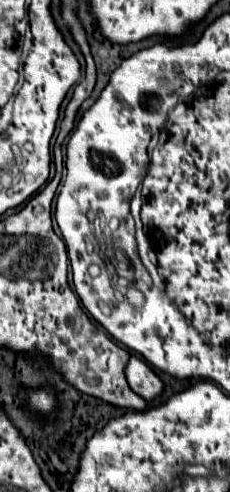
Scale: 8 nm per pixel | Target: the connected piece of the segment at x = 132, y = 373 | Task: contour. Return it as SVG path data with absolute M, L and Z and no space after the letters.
M131 355L127 367L125 367L125 377L129 387L141 395L145 401L155 399L161 391L163 391L163 383L161 379L153 373L153 369L139 357Z

